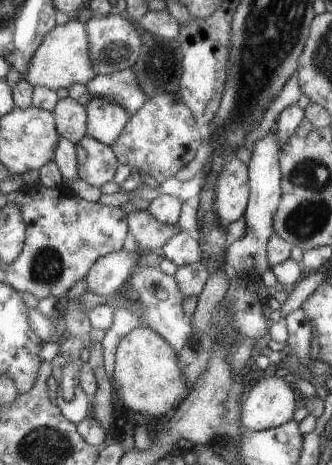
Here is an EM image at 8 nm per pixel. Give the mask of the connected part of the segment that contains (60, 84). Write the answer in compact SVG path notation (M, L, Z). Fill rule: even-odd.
M69 20L63 26L55 26L50 32L41 48L37 50L29 72L24 77L33 87L47 86L53 91L59 88L69 88L69 86L80 83L87 85L96 77L95 68L92 64L92 58L89 55L87 24L82 24L78 20Z

